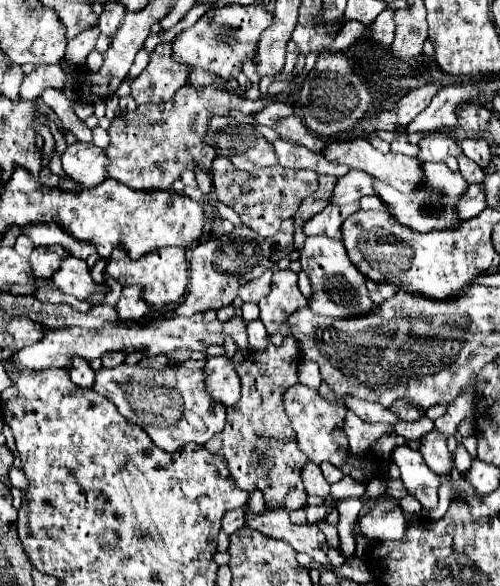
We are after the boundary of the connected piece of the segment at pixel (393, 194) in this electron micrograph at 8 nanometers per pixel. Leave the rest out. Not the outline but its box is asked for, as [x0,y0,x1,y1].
[373,163,469,233]

